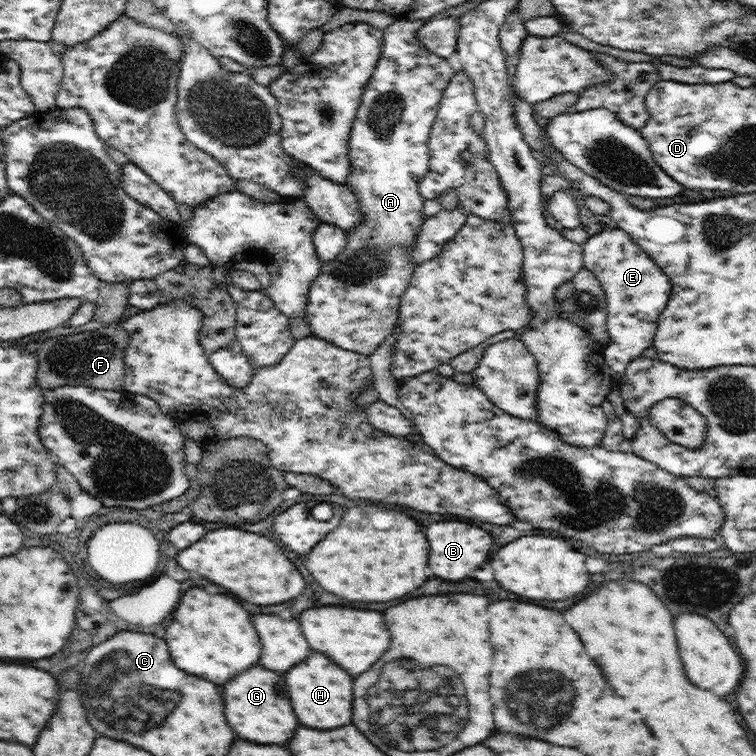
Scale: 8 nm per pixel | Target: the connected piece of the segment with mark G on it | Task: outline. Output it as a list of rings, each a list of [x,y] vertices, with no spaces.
[[[262,666],[248,668],[248,672],[228,680],[224,684],[224,702],[228,724],[236,734],[240,734],[238,738],[242,740],[258,744],[270,744],[272,740],[272,744],[284,744],[294,736],[294,730],[298,728],[284,678],[280,678],[278,672],[266,670]]]

